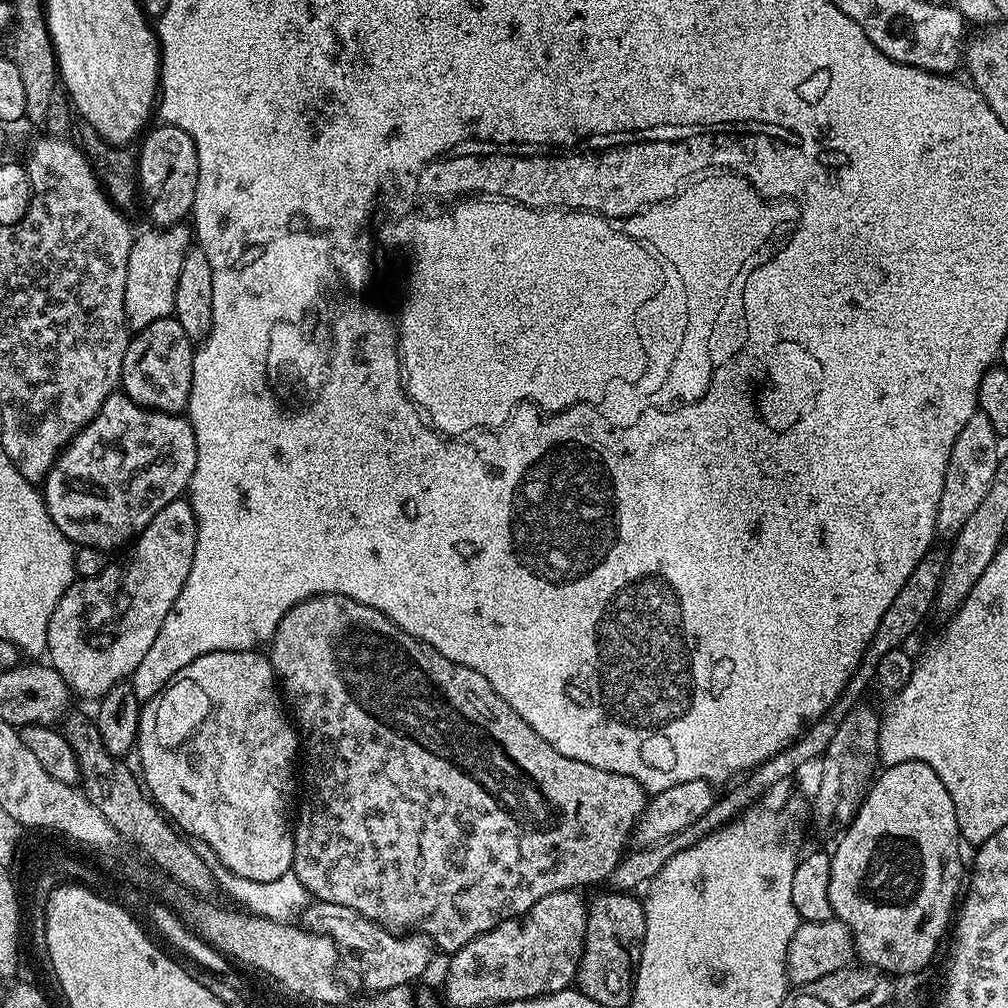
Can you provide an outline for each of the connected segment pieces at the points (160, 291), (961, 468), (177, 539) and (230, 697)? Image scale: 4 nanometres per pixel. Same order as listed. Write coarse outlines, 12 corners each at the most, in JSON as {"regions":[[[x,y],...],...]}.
{"regions":[[[187,223],[132,241],[124,309],[129,329],[172,315]],[[977,410],[951,447],[937,531],[953,536],[985,498],[1000,437]],[[175,500],[121,564],[77,579],[46,656],[75,695],[135,673],[190,574]],[[267,655],[143,701],[156,807],[253,882],[291,872],[298,732]]]}

